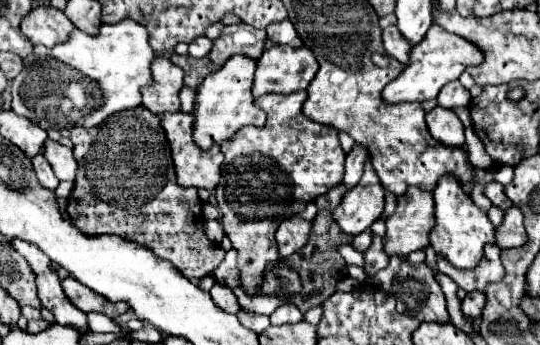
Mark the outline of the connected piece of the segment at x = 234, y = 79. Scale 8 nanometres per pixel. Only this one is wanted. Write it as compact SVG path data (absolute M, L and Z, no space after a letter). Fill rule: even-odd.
M235 55L223 69L211 73L197 89L195 97L195 143L203 149L209 149L213 143L221 143L225 139L231 139L241 127L265 125L265 113L253 103L251 87L253 87L253 75L255 75L255 59Z

